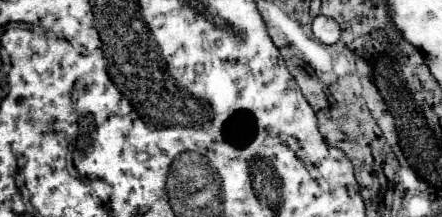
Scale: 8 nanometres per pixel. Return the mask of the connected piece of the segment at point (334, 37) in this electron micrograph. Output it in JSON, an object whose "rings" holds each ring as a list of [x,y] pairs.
{"rings":[[[316,17],[316,39],[324,45],[332,45],[340,39],[340,27],[330,17]]]}

